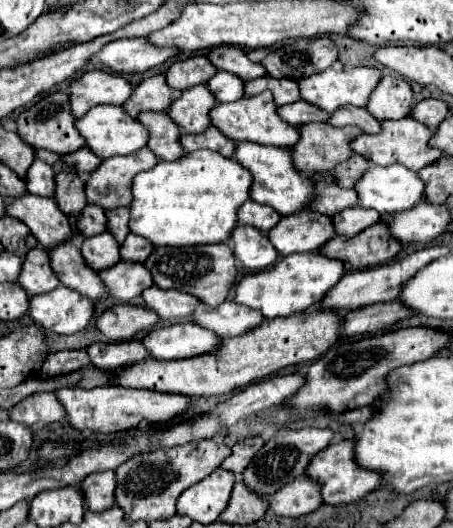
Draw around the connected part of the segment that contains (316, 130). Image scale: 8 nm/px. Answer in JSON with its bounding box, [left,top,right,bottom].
[293,124,363,176]

